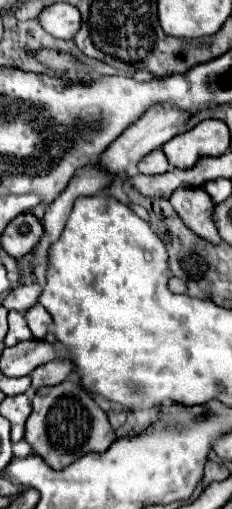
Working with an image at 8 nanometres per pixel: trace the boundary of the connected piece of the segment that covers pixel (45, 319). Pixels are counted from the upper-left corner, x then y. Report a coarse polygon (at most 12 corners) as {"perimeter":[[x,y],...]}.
{"perimeter":[[41,304],[27,310],[35,338],[45,338],[53,326],[51,314]]}

